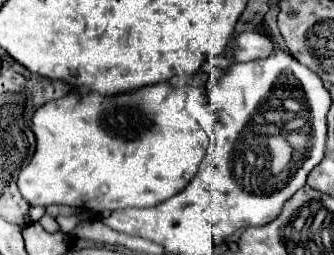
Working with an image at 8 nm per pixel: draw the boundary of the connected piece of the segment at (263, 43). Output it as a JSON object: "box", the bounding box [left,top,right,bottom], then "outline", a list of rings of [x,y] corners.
{"box":[236,32,274,62],"outline":[[[242,32],[236,38],[236,60],[238,62],[250,62],[260,60],[270,54],[274,54],[274,36],[272,34],[258,34],[258,32]]]}

